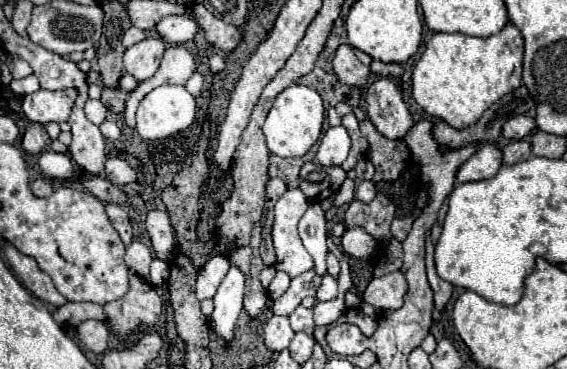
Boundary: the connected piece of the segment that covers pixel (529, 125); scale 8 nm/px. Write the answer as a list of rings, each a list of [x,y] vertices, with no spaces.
[[[519,114],[519,116],[513,116],[511,120],[505,122],[505,126],[503,126],[503,136],[505,136],[507,140],[521,140],[521,138],[525,138],[527,134],[531,134],[533,130],[535,130],[535,120],[533,120],[531,116]]]

